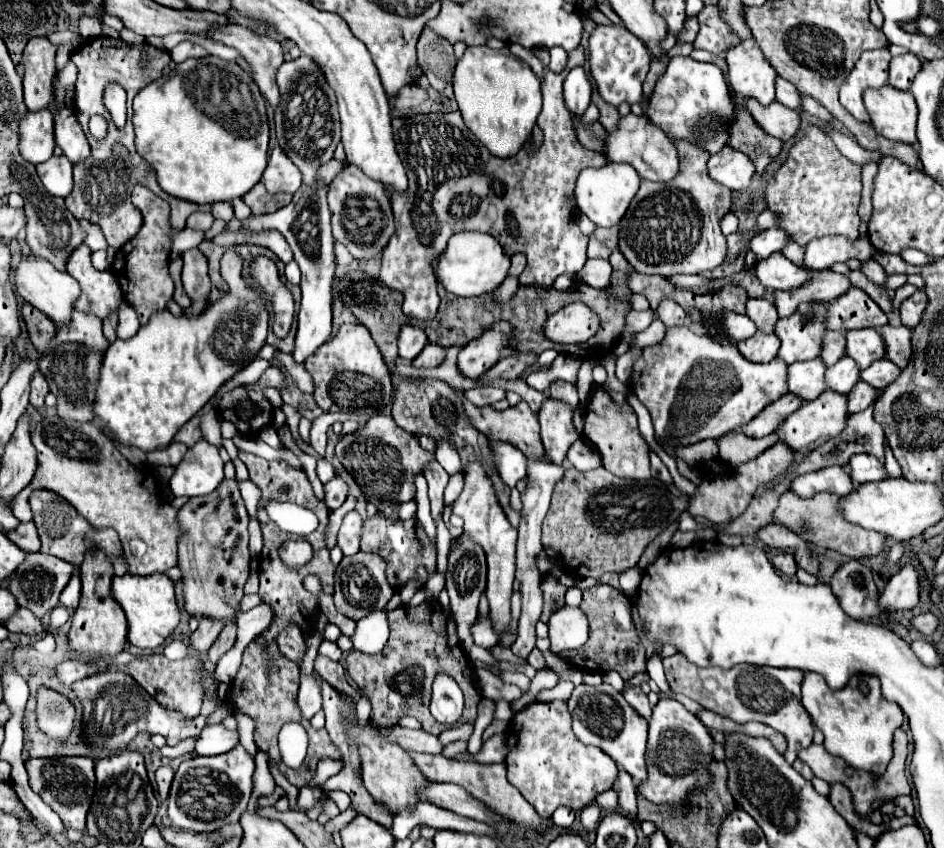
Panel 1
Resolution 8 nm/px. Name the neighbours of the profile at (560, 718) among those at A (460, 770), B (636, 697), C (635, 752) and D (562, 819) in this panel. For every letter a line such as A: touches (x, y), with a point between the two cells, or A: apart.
A: touches (522, 794)
B: apart
C: touches (589, 744)
D: touches (564, 806)

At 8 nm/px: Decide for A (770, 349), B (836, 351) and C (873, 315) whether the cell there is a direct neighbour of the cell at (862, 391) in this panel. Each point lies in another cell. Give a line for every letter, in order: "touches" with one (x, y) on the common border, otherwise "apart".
A: apart
B: apart
C: apart

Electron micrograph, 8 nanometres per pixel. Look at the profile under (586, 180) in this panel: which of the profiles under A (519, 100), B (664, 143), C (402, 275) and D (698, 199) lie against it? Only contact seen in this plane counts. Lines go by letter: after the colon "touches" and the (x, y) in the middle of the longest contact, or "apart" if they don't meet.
A: apart
B: touches (628, 164)
C: touches (577, 178)
D: touches (630, 201)

